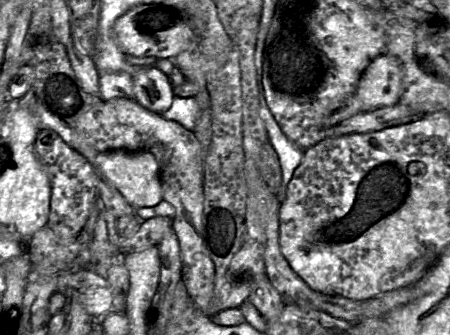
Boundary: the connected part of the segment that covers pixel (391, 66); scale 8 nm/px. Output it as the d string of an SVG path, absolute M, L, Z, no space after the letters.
M384 53L365 68L352 99L360 103L362 112L391 106L399 101L402 79L399 60Z

